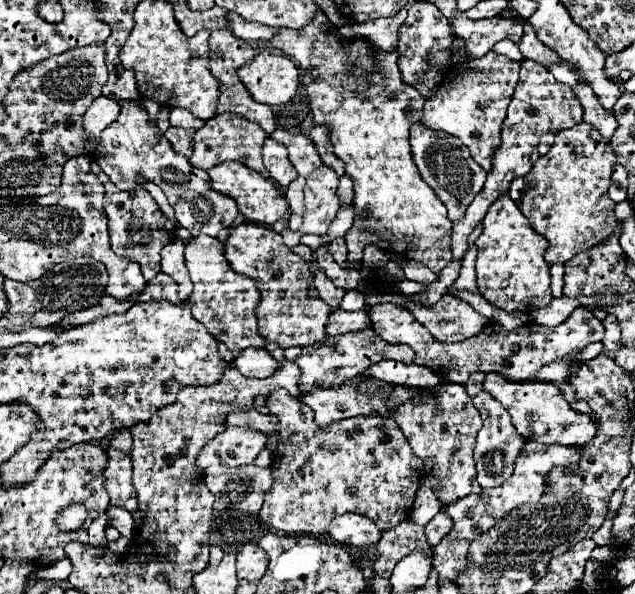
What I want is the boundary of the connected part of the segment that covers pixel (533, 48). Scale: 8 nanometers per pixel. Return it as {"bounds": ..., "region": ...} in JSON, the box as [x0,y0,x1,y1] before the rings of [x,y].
{"bounds":[518,20,564,66],"region":[[[518,20],[522,26],[524,26],[524,36],[518,44],[520,52],[528,58],[528,60],[534,60],[534,62],[540,62],[542,66],[548,66],[552,62],[564,62],[560,60],[560,56],[556,56],[556,52],[552,52],[552,48],[544,46],[538,38],[536,38],[536,32],[532,32],[532,26],[528,22],[522,22]]]}

